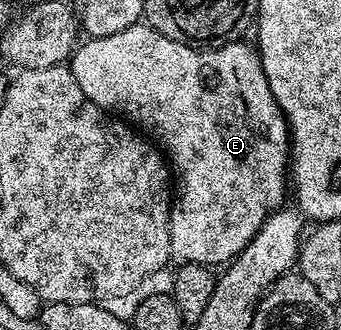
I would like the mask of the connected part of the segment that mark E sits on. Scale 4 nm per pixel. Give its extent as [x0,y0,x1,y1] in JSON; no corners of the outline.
[68,25,292,268]

